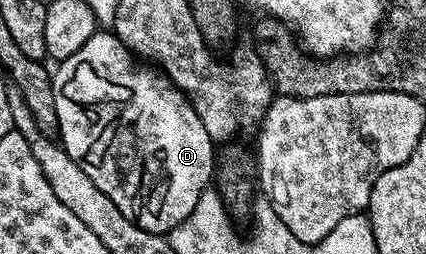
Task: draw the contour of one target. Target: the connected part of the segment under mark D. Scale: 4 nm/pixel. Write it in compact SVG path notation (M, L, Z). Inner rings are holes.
M110 30L96 31L84 42L82 48L67 60L61 61L57 68L58 73L55 71L52 79L56 98L58 136L60 137L60 146L66 151L68 158L75 160L80 166L80 170L84 170L84 174L88 174L88 178L92 178L96 190L100 190L108 198L112 198L112 202L120 210L120 214L124 214L129 220L134 221L139 228L149 232L168 234L173 228L181 226L190 217L192 210L196 210L196 202L203 200L204 193L207 191L207 189L205 190L206 183L209 180L211 183L216 172L216 142L208 134L208 130L204 130L204 122L200 122L198 112L192 107L191 101L171 84L169 76L135 59L130 49L122 47L122 43Z

